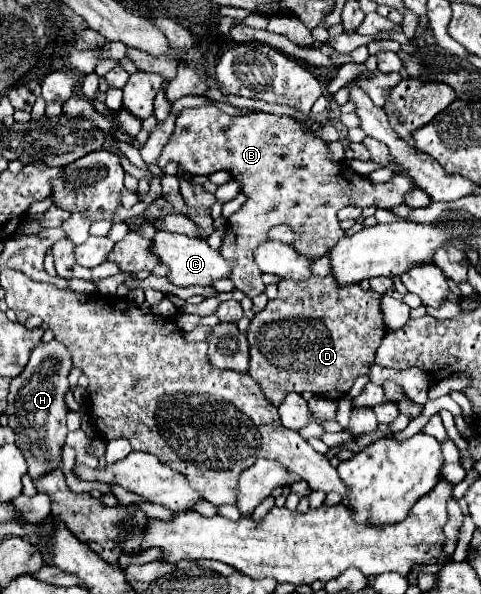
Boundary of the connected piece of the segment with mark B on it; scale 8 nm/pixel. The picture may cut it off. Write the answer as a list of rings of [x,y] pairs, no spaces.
[[[214,105],[198,107],[198,109],[184,109],[178,119],[172,137],[164,145],[160,157],[158,157],[158,167],[166,167],[170,161],[176,161],[184,173],[190,175],[212,175],[218,169],[230,169],[234,179],[242,183],[242,191],[248,195],[248,201],[226,221],[226,237],[222,241],[222,257],[226,261],[234,263],[234,269],[230,271],[228,279],[236,289],[240,289],[246,297],[254,299],[256,295],[264,293],[264,283],[262,283],[262,273],[256,269],[256,263],[252,261],[254,247],[268,237],[268,229],[284,223],[288,225],[296,237],[294,237],[294,249],[304,251],[308,259],[320,259],[324,257],[332,245],[344,237],[344,229],[338,225],[336,213],[346,207],[346,205],[356,205],[356,207],[382,207],[390,209],[400,203],[404,203],[404,195],[414,187],[412,179],[404,175],[394,175],[390,183],[372,183],[370,179],[362,177],[362,185],[352,185],[354,173],[344,165],[344,163],[330,163],[326,159],[326,143],[306,135],[306,131],[292,119],[292,117],[278,117],[270,113],[252,113],[248,117],[232,117],[222,113]]]

